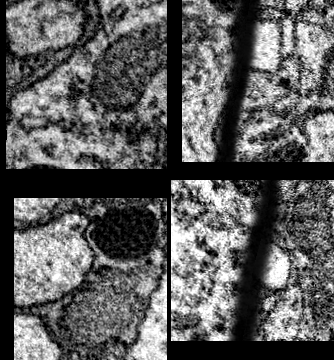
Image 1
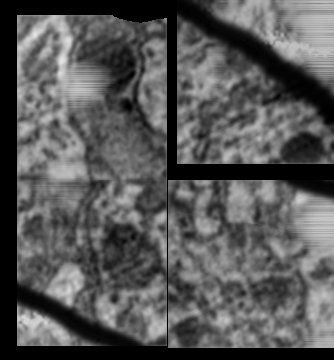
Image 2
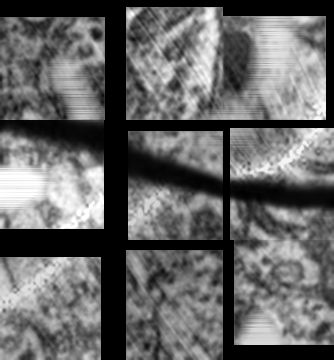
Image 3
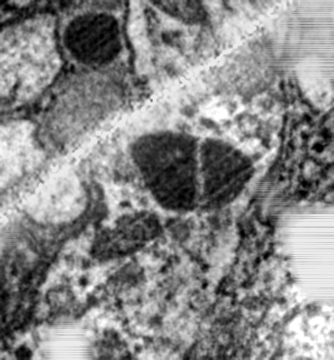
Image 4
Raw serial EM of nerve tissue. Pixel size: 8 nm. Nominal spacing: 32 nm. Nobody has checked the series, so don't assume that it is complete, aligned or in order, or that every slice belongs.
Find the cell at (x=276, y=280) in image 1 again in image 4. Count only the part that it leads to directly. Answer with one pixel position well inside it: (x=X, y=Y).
(x=316, y=88)

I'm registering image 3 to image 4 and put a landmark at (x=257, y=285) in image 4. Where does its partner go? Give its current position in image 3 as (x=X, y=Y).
(x=68, y=288)

